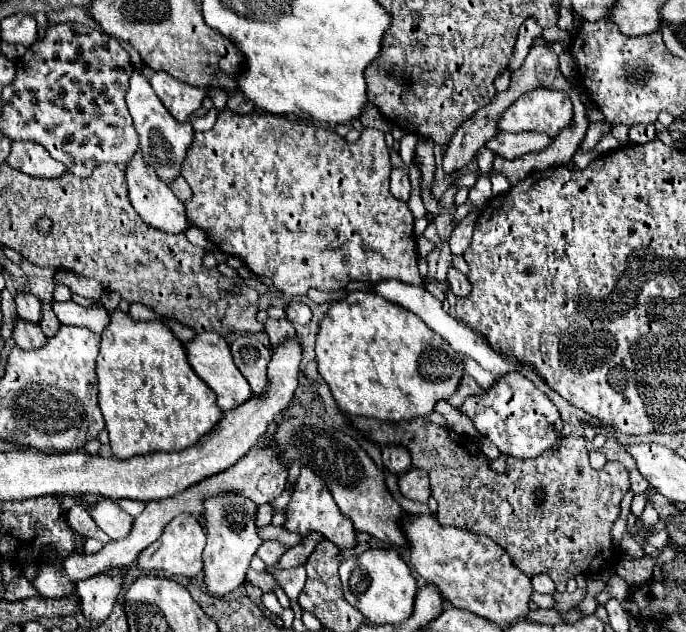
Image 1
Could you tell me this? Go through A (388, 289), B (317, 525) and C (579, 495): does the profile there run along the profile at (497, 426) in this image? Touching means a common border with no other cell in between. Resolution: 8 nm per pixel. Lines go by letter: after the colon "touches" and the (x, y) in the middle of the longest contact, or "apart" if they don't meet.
A: touches (506, 374)
B: apart
C: touches (529, 458)

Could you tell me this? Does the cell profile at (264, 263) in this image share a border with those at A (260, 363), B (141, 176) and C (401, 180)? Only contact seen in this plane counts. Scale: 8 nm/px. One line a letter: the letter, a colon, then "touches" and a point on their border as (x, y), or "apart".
A: apart
B: touches (186, 214)
C: touches (390, 190)

